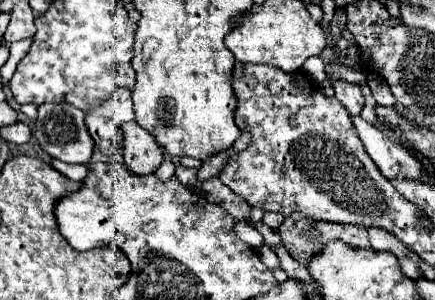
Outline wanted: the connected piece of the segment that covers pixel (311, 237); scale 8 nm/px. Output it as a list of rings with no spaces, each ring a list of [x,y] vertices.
[[[292,213],[278,227],[278,235],[282,245],[290,251],[290,255],[300,263],[308,265],[310,257],[320,253],[326,241],[340,239],[352,247],[368,249],[368,231],[356,225],[340,225],[340,223],[322,223],[310,217],[302,217],[300,213]]]

